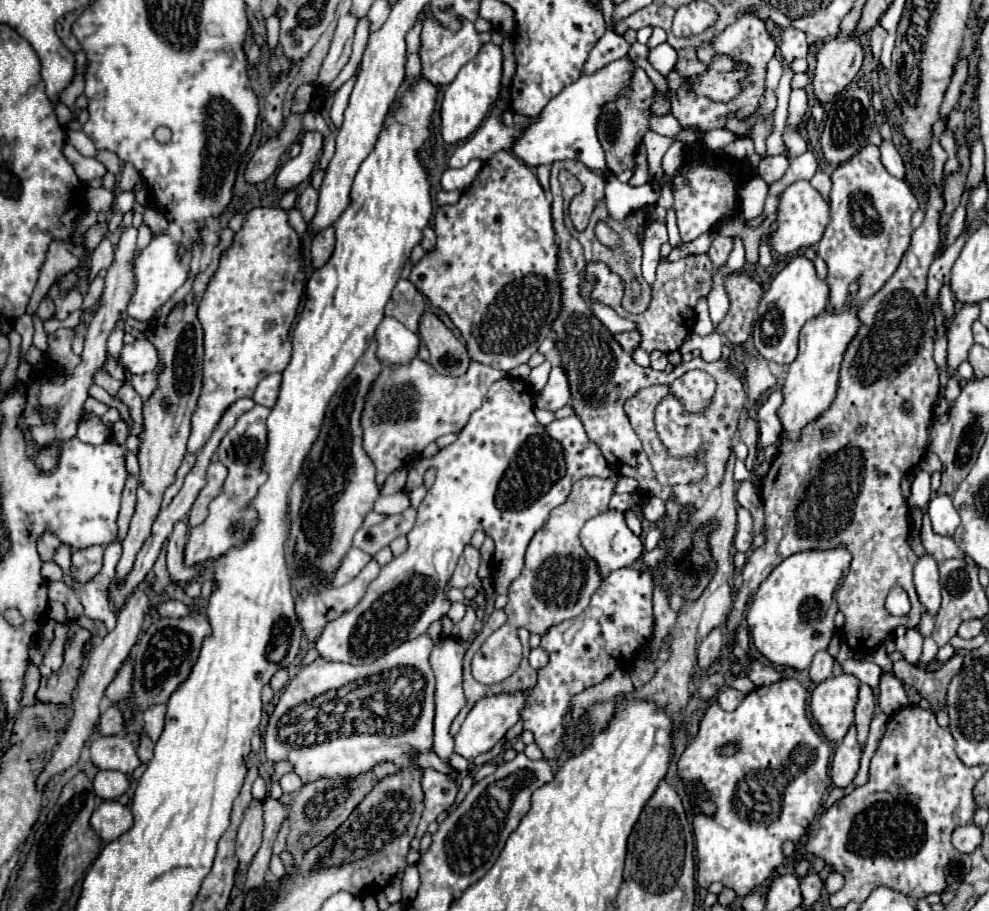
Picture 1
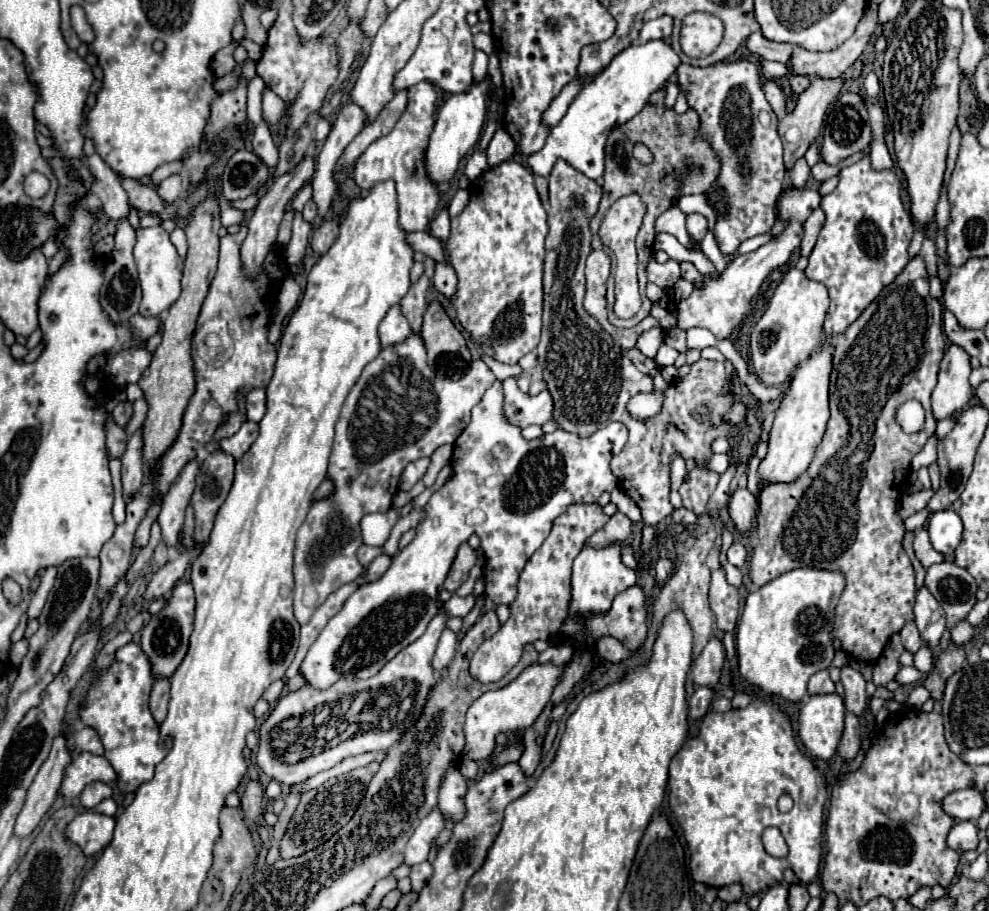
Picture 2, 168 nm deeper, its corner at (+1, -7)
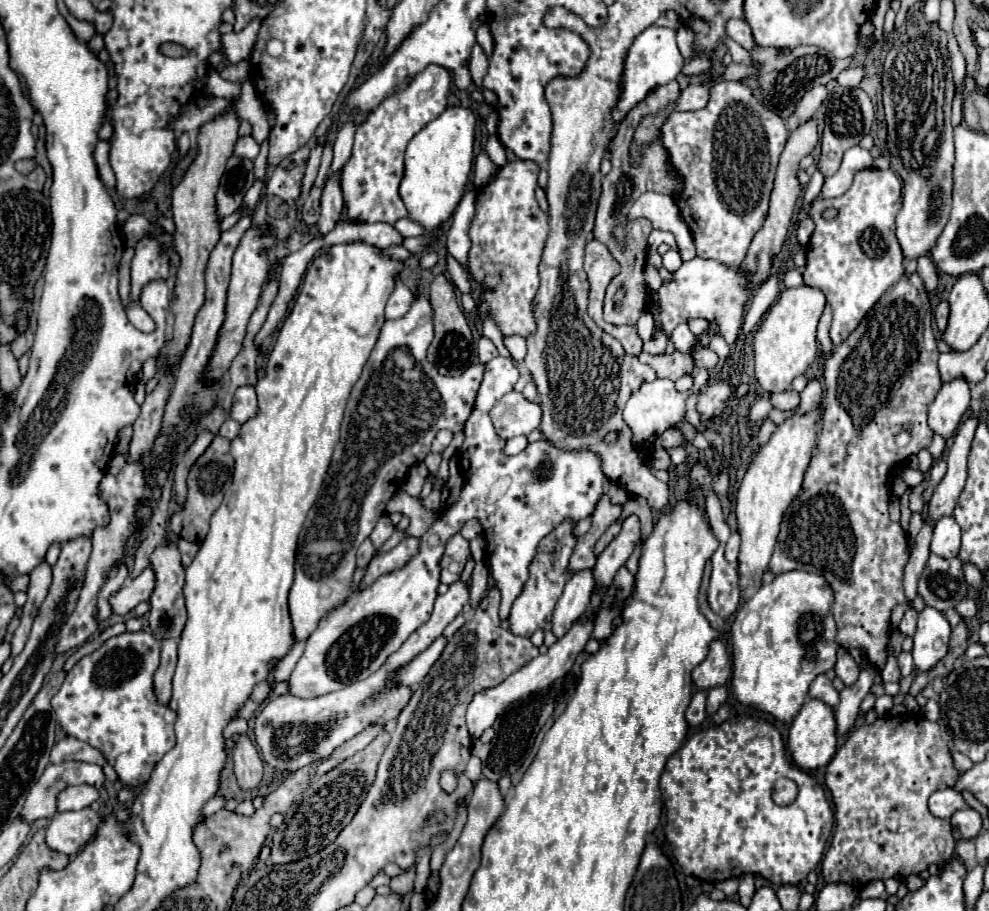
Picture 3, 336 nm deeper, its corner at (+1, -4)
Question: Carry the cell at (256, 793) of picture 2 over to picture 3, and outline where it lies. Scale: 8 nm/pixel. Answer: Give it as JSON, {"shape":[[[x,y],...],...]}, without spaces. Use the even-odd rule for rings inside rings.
{"shape":[[[242,735],[236,739],[236,749],[234,749],[234,771],[236,779],[242,791],[250,793],[260,787],[262,783],[262,759],[258,749],[252,745],[248,735]]]}

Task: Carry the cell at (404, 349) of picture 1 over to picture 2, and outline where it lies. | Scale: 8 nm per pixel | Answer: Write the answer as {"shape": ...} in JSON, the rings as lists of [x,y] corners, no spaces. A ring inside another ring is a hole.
{"shape":[[[394,304],[380,322],[382,348],[386,348],[388,344],[396,344],[400,340],[406,340],[408,332],[412,332],[412,328],[410,328],[408,320],[404,318],[404,314],[400,312],[400,304]]]}

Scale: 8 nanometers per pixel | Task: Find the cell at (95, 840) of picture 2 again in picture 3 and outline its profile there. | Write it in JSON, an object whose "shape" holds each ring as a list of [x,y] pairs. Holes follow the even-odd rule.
{"shape":[[[90,807],[56,813],[46,829],[46,843],[50,849],[56,849],[70,857],[78,855],[82,847],[96,837],[100,823],[102,817]]]}

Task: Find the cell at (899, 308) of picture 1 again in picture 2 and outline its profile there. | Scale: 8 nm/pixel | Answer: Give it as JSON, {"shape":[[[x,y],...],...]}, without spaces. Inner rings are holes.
{"shape":[[[920,256],[912,258],[908,262],[908,266],[902,270],[902,274],[890,284],[886,286],[880,296],[860,314],[860,318],[842,334],[838,334],[834,338],[834,356],[832,356],[832,374],[830,374],[830,420],[828,420],[828,428],[824,434],[822,444],[816,450],[816,456],[810,464],[810,468],[800,476],[800,480],[796,480],[796,484],[770,484],[768,488],[764,488],[764,492],[760,494],[760,536],[756,536],[756,546],[754,546],[754,554],[752,554],[752,564],[750,564],[750,578],[754,584],[764,586],[770,580],[782,576],[784,572],[790,572],[794,568],[818,568],[818,570],[832,570],[832,572],[840,572],[846,578],[846,588],[840,596],[840,602],[836,606],[836,620],[834,620],[834,636],[842,642],[842,650],[852,654],[858,660],[864,662],[876,662],[888,642],[888,638],[896,632],[900,632],[900,628],[908,622],[914,620],[914,594],[916,594],[916,586],[914,586],[914,570],[910,564],[908,554],[902,548],[902,540],[904,540],[904,522],[898,516],[896,504],[898,498],[906,486],[906,478],[910,474],[910,460],[914,458],[914,454],[918,454],[926,440],[934,434],[936,430],[936,420],[932,420],[932,410],[930,410],[930,394],[932,388],[936,386],[936,376],[940,370],[940,360],[944,356],[944,348],[946,348],[946,340],[944,340],[944,332],[942,332],[942,306],[938,300],[934,300],[930,294],[930,282],[928,282],[928,272],[926,272],[926,264]],[[908,400],[918,400],[924,410],[926,410],[926,422],[922,426],[922,430],[918,434],[906,434],[900,424],[896,422],[896,408]],[[866,436],[872,440],[872,452],[866,452]]]}

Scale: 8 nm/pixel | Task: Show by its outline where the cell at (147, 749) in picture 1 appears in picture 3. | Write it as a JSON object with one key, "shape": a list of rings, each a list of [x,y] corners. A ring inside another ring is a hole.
{"shape":[[[148,631],[122,633],[118,637],[108,639],[92,655],[82,657],[66,675],[60,691],[52,697],[52,709],[56,711],[62,729],[68,735],[100,749],[106,761],[116,769],[122,785],[130,789],[142,787],[150,779],[154,765],[176,743],[174,737],[176,715],[170,711],[170,707],[164,707],[156,701],[154,687],[152,687],[152,675],[158,669],[158,663],[160,663],[160,643],[154,639],[152,633]]]}

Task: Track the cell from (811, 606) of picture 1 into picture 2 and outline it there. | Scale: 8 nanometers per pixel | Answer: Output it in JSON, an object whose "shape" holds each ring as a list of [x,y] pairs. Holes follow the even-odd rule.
{"shape":[[[796,568],[750,592],[736,628],[740,676],[770,696],[800,702],[810,676],[828,670],[834,658],[834,608],[842,592],[844,576],[814,568]]]}

